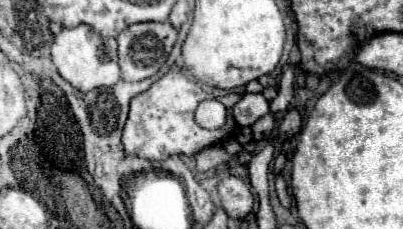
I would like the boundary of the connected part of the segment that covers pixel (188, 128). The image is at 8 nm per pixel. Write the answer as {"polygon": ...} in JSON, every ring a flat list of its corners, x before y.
{"polygon":[[171,66,165,76,161,76,157,82,149,86,149,90,137,94,131,100,129,118,123,128,123,146,125,154,129,156,141,156,147,160,165,160,171,154,185,154,193,156,199,150,211,146,215,140,223,140,231,136,237,128,237,122,231,116,233,104,239,100,237,94,221,96,219,100,227,108,227,124,219,130,205,130,195,124,193,112,199,106,199,102,205,100,205,92,201,86,193,80,189,80,177,66]]}

